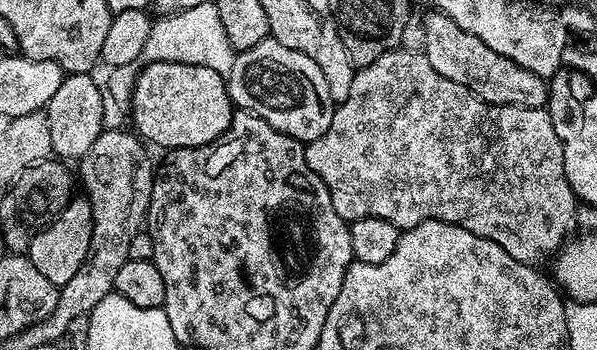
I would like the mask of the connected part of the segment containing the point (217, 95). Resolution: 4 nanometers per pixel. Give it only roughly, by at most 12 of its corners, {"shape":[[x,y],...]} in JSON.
{"shape":[[149,63],[135,134],[163,149],[213,143],[232,120],[225,76]]}

